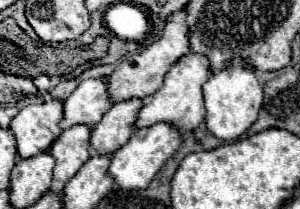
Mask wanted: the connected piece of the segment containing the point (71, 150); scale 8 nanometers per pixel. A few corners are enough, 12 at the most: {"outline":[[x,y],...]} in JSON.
{"outline":[[73,125],[49,153],[67,183],[91,157],[89,125]]}

